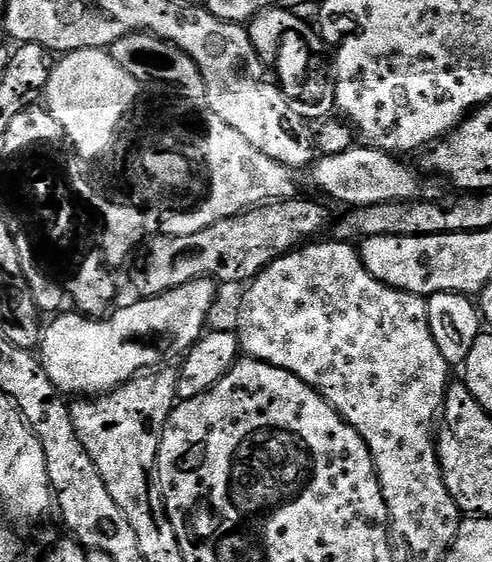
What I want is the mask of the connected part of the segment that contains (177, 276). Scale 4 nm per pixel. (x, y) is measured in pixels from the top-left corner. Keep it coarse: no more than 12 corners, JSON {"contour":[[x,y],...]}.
{"contour":[[293,197],[189,236],[157,234],[136,287],[247,284],[323,236],[327,209]]}

